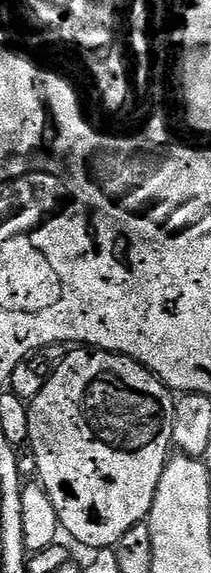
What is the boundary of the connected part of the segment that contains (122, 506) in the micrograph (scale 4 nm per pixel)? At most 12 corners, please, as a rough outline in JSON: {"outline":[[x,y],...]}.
{"outline":[[69,349],[27,445],[65,535],[147,519],[177,399],[144,363]]}

